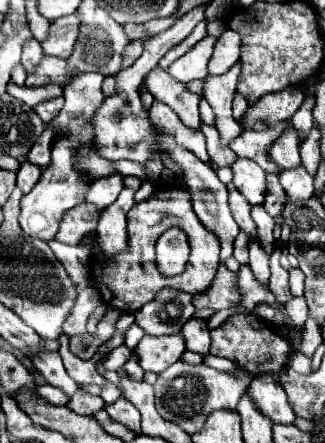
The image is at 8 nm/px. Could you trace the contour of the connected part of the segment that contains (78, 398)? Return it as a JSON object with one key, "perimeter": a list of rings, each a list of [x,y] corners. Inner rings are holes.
{"perimeter":[[[81,388],[79,392],[69,400],[67,408],[73,408],[77,414],[95,414],[97,410],[101,410],[105,404],[99,396],[91,396],[91,394],[85,394]]]}

